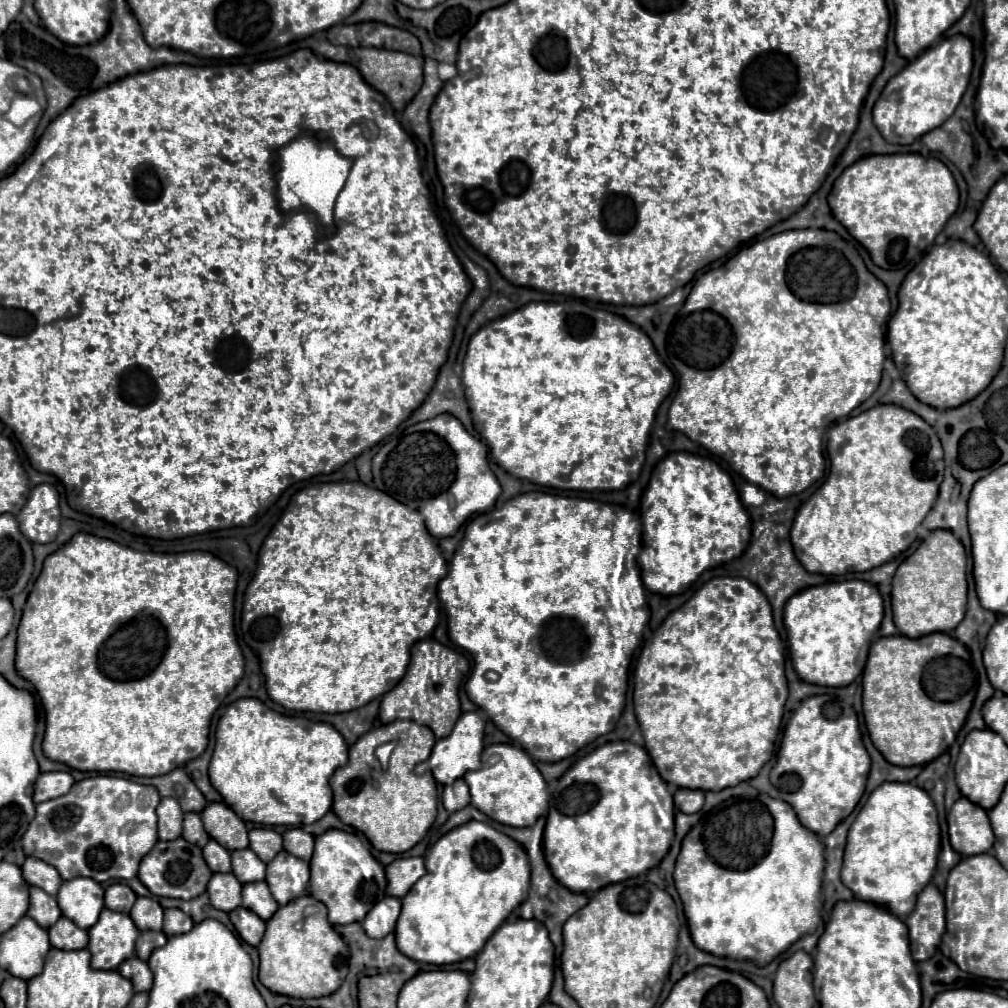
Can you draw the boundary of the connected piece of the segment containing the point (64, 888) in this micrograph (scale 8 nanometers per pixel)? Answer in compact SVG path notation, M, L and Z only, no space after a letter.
M89 877L63 881L57 893L57 903L67 919L75 921L81 929L89 929L95 925L103 909L103 887Z

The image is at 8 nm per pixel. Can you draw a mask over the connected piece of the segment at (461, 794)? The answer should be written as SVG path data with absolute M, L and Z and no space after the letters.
M459 779L453 785L447 785L443 789L443 807L449 813L459 811L459 809L463 809L467 805L469 805L469 789L467 789L467 783L463 779Z

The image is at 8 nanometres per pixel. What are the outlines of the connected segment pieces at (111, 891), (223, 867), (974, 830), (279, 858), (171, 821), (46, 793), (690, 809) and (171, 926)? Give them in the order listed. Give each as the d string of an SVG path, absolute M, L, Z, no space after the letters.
M113 883L105 891L105 907L121 913L129 913L137 895L123 883Z
M209 839L209 843L203 847L203 857L205 857L205 861L213 873L231 871L231 855L215 839Z
M965 797L957 799L947 815L947 823L951 847L957 853L969 857L991 851L995 835L989 825L987 811L981 809L979 805L971 803Z
M287 851L277 853L275 859L267 863L265 881L271 889L271 895L275 897L275 901L279 905L285 905L291 899L303 895L307 889L309 878L309 863Z
M163 797L157 807L159 817L159 839L171 841L181 837L181 825L183 825L183 811L173 797Z
M53 771L53 773L41 773L35 783L35 803L49 801L55 797L65 795L73 785L73 777L65 771Z
M677 789L675 807L683 813L697 813L703 807L703 791L697 789Z
M165 909L163 933L167 937L187 933L187 931L191 931L191 927L193 927L193 919L189 915L185 915L181 909Z

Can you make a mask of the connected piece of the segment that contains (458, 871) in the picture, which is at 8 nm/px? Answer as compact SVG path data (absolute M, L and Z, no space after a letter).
M469 821L443 835L425 855L425 869L427 873L401 899L403 907L397 921L395 937L399 951L405 953L409 959L433 965L451 965L475 957L483 949L491 933L509 917L509 913L521 901L525 901L531 879L525 849L505 833L481 821Z

